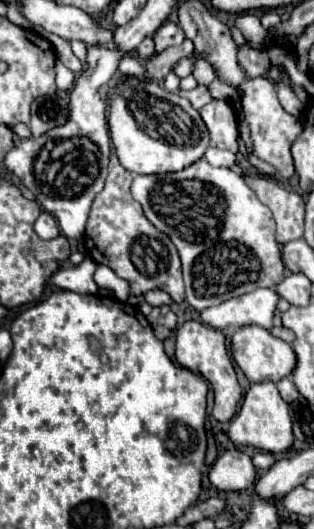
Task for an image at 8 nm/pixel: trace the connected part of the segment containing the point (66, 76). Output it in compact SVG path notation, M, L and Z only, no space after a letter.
M58 60L58 66L56 66L56 72L58 72L58 76L56 76L56 86L58 86L58 90L60 92L70 92L70 88L74 86L74 80L76 80L76 76Z

